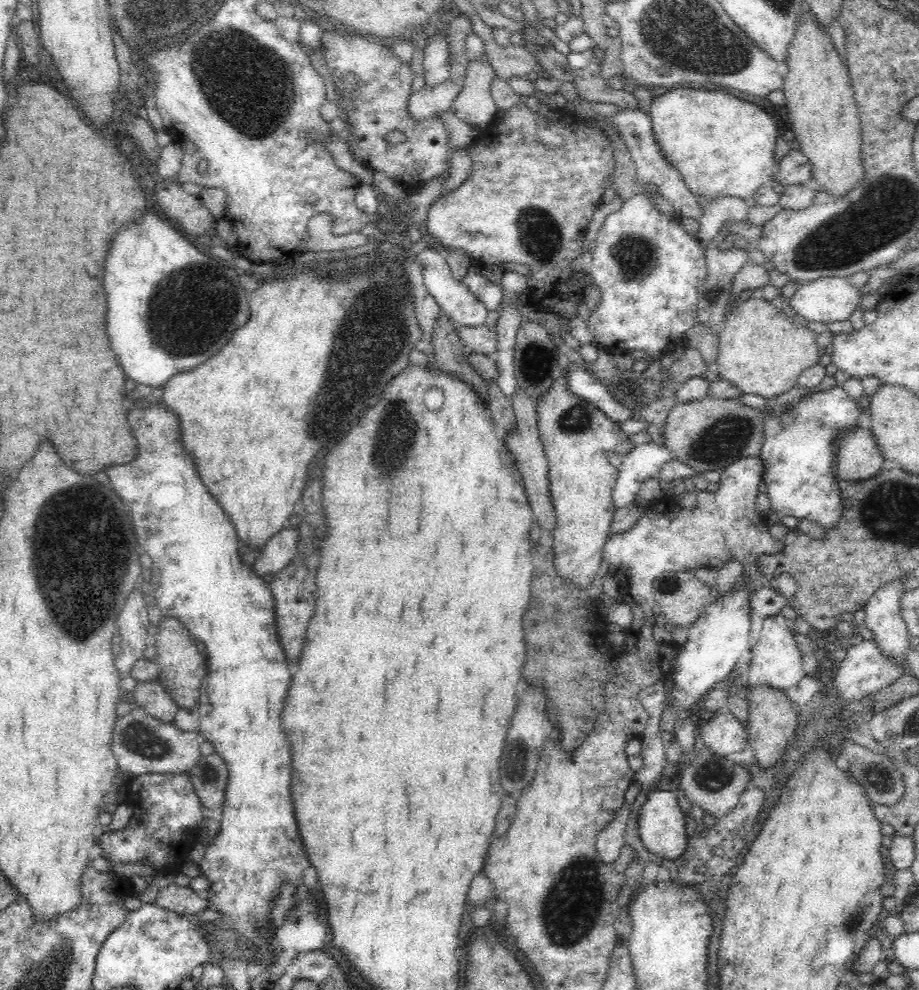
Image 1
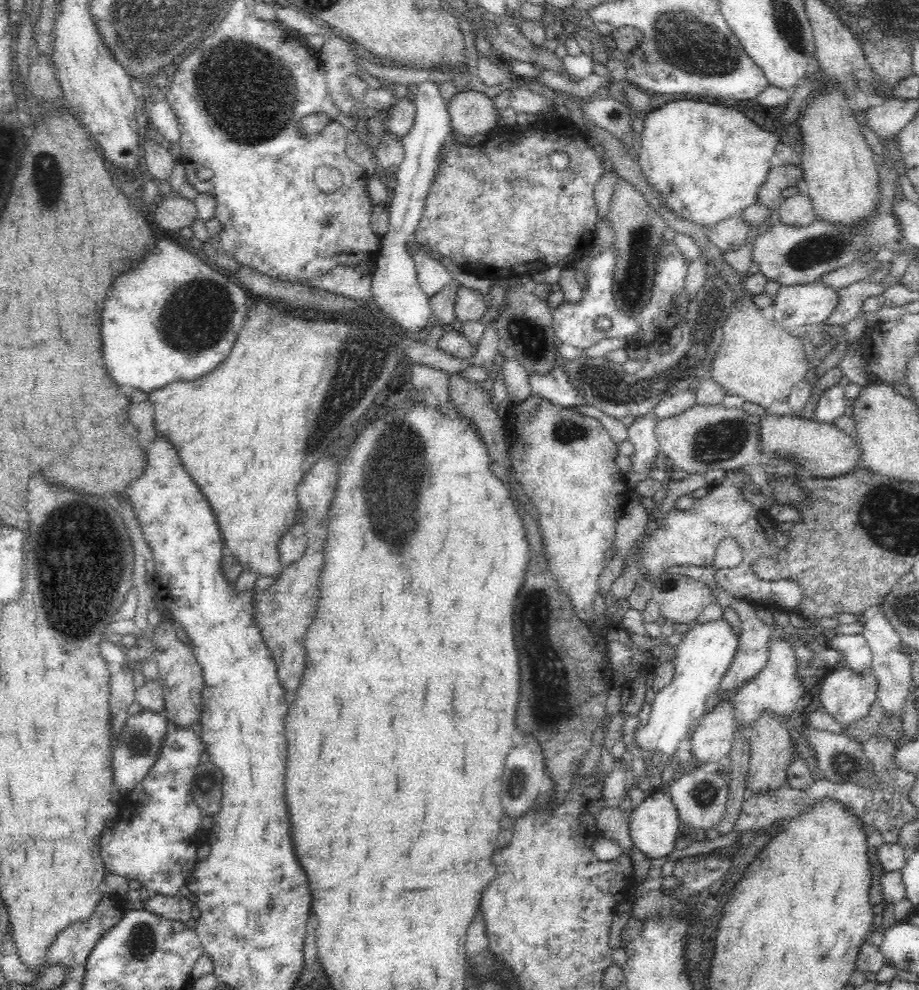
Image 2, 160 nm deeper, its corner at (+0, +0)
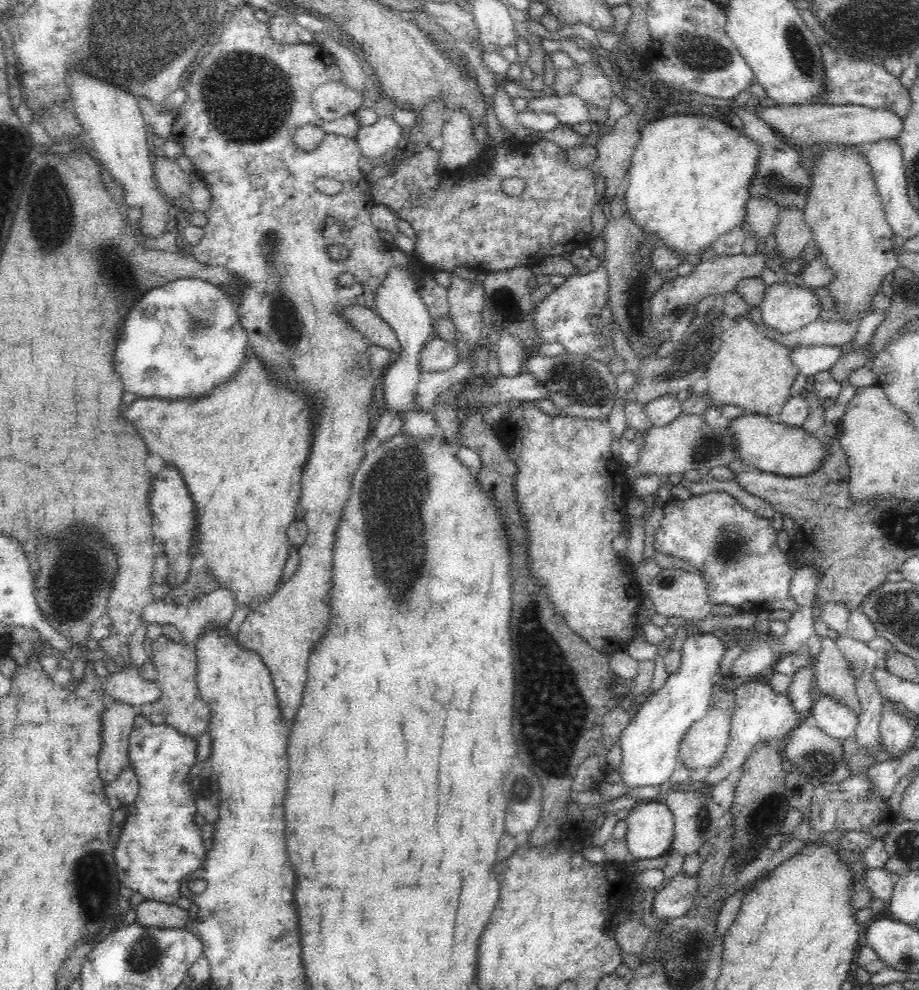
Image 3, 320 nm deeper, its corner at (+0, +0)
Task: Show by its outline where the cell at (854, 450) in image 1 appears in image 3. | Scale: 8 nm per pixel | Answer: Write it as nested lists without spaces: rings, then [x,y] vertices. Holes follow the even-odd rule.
[[[747,414],[740,415],[732,420],[726,421],[728,433],[732,437],[732,441],[736,443],[736,459],[745,463],[750,469],[758,469],[764,473],[777,474],[783,477],[798,477],[804,474],[810,474],[812,470],[816,470],[816,466],[820,466],[826,447],[816,436],[804,431],[802,427],[792,427],[780,423],[780,421],[772,421],[764,415]]]

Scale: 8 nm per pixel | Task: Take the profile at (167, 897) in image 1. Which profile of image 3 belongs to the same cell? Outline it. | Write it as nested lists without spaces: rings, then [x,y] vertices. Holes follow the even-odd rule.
[[[144,899],[135,909],[135,920],[148,928],[184,929],[190,918],[186,909],[179,908],[174,903]]]

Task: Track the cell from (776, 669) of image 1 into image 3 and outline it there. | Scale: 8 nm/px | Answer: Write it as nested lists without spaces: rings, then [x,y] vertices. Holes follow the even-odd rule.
[[[758,679],[748,680],[743,686],[735,688],[736,706],[728,746],[720,762],[710,768],[703,783],[710,787],[718,785],[743,766],[758,744],[776,743],[799,726],[800,714],[792,707],[788,695],[776,694],[769,688],[768,684],[760,683]]]

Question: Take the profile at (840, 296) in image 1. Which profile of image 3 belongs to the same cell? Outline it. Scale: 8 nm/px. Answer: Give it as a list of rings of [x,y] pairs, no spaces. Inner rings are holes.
[[[779,281],[768,286],[759,305],[764,327],[788,334],[810,325],[821,311],[816,293],[801,284],[789,286]]]

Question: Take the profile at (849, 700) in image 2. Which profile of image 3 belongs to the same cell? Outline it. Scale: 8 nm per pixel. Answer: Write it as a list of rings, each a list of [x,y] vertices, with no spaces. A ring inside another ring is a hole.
[[[826,695],[815,696],[813,707],[807,716],[807,721],[841,743],[855,736],[859,722],[859,718],[846,705]]]

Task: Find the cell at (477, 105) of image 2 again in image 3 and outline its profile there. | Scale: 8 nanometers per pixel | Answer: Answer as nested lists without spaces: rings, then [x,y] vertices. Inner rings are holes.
[[[451,111],[449,121],[442,129],[443,141],[438,151],[438,165],[446,172],[456,172],[468,167],[472,159],[484,152],[483,146],[472,135],[472,123],[466,111]]]

